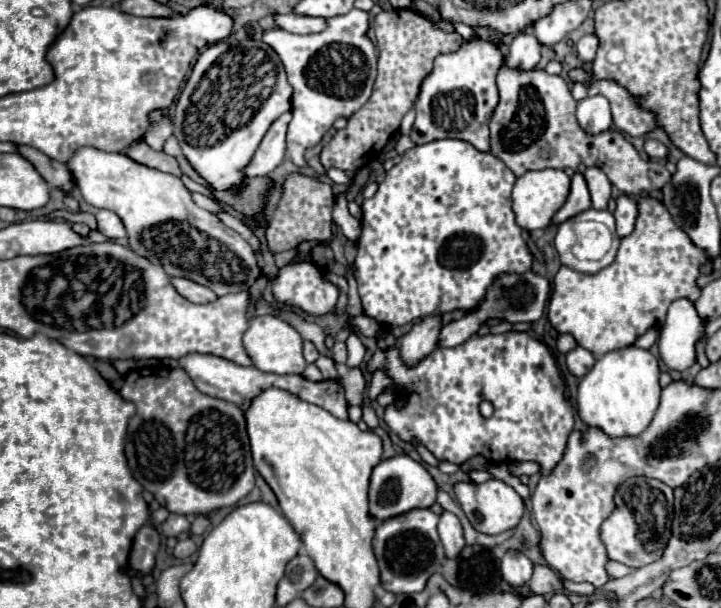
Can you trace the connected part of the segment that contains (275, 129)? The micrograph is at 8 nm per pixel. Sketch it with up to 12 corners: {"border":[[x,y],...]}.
{"border":[[291,112],[271,124],[251,162],[247,178],[267,176],[285,158]]}

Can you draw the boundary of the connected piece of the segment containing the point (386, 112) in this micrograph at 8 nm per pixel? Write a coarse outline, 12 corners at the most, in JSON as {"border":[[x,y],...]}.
{"border":[[411,8],[373,20],[371,98],[321,150],[325,170],[373,162],[435,56],[463,36]]}

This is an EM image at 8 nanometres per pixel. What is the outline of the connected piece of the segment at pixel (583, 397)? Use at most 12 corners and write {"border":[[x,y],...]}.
{"border":[[627,346],[579,382],[587,426],[637,436],[653,420],[657,358]]}

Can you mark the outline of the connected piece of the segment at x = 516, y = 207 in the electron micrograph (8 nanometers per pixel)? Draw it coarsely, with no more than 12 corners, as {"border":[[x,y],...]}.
{"border":[[563,170],[525,172],[513,188],[523,230],[543,230],[569,194]]}

